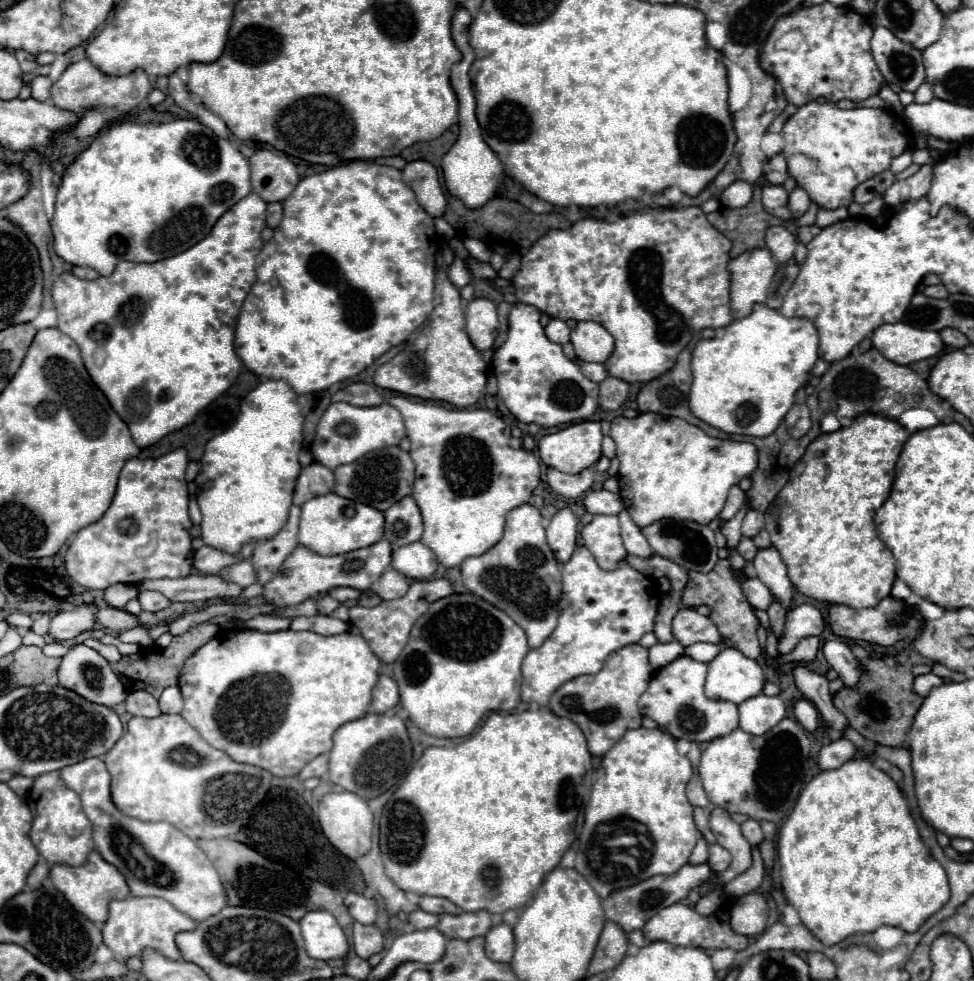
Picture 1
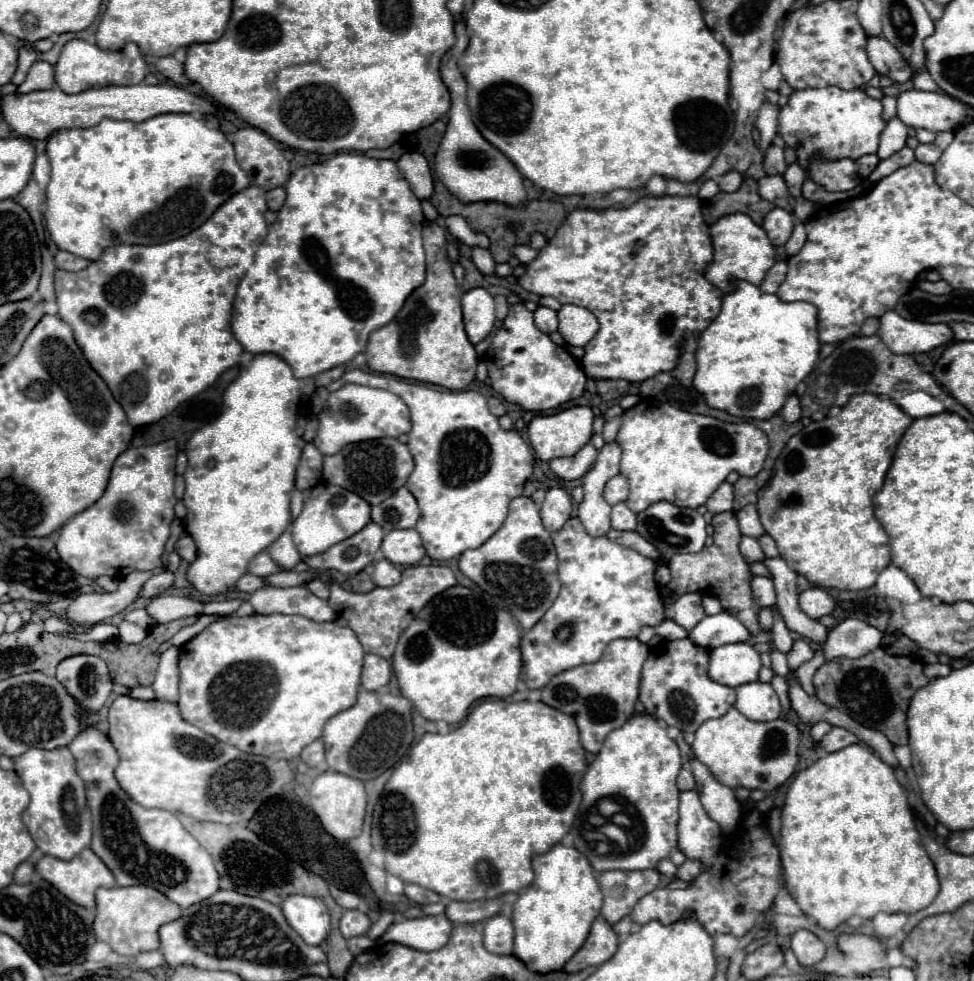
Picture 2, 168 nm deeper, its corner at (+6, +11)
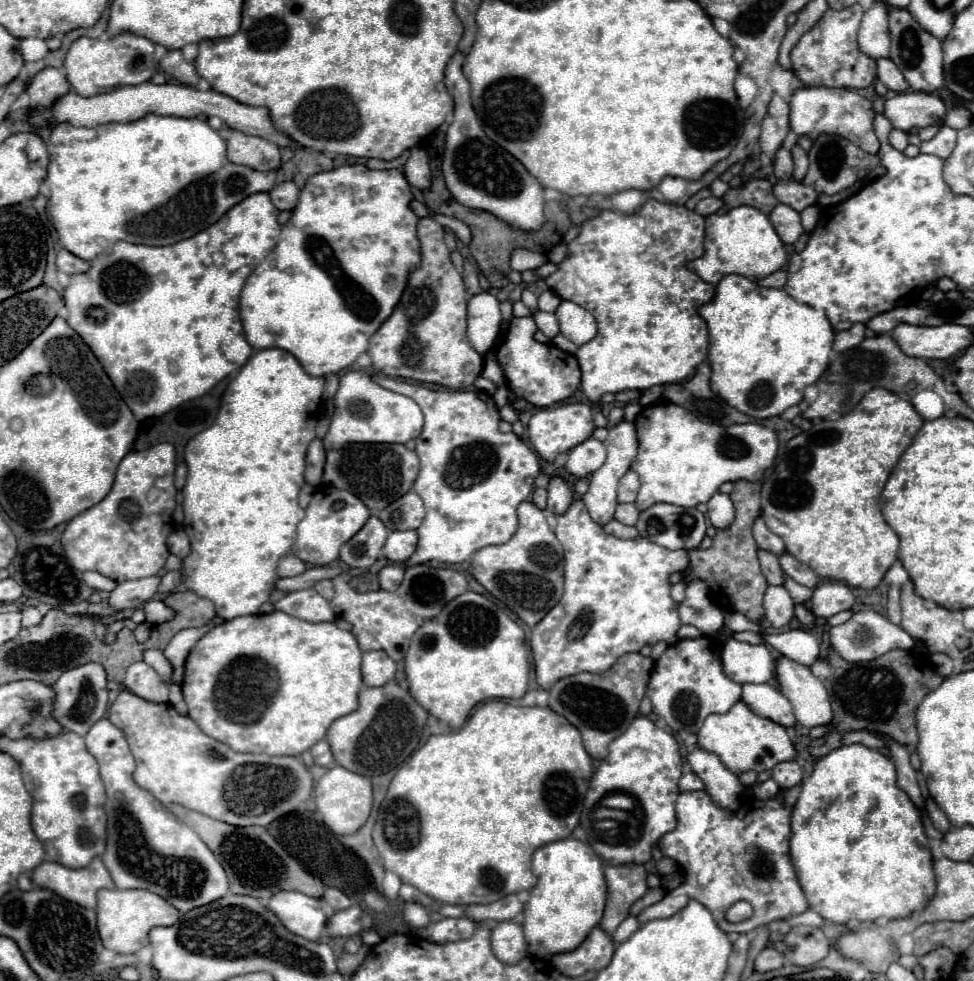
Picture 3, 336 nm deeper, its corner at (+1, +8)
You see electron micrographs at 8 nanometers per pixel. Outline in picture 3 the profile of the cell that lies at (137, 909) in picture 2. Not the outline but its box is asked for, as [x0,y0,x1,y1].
[98,890,180,954]

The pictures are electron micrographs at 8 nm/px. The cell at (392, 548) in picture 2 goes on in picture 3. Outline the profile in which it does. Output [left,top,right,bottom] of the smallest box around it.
[384,530,418,564]

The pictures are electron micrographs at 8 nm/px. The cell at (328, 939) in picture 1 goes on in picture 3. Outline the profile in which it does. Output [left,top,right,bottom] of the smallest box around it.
[266,892,326,940]

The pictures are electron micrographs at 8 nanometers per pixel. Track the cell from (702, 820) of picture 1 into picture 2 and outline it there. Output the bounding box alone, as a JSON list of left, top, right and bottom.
[631,791,781,937]

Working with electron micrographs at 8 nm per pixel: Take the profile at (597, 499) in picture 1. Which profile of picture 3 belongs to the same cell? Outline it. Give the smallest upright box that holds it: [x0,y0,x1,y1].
[618,470,640,502]

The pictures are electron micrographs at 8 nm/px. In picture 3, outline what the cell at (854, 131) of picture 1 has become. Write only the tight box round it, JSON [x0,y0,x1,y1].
[790,86,880,154]

